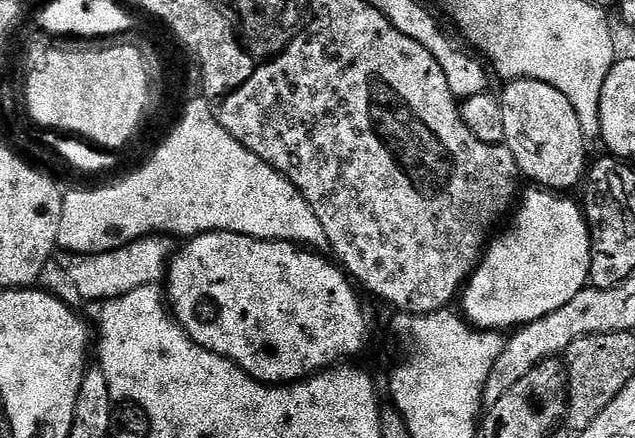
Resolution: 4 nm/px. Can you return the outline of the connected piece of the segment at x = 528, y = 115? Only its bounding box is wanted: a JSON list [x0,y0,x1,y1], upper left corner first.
[501,78,589,192]

